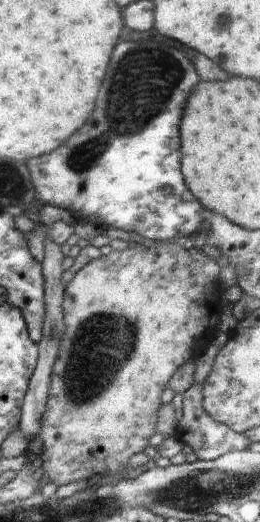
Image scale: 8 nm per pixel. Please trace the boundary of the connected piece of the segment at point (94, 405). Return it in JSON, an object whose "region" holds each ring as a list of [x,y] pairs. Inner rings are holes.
{"region":[[[156,242],[154,247],[140,244],[122,251],[112,250],[108,255],[101,254],[98,259],[90,261],[75,273],[64,291],[62,307],[66,329],[60,343],[58,357],[53,363],[48,401],[44,407],[44,415],[40,419],[40,431],[37,433],[37,438],[42,444],[41,453],[37,458],[42,460],[41,468],[43,473],[48,475],[50,483],[54,483],[58,488],[66,483],[88,480],[94,475],[114,475],[122,469],[130,468],[130,457],[135,453],[142,453],[148,447],[148,440],[156,431],[158,410],[162,405],[160,396],[167,387],[168,381],[181,365],[204,353],[220,332],[225,294],[222,292],[218,273],[220,273],[220,266],[212,252],[196,247],[186,250],[180,245],[169,242]]]}

